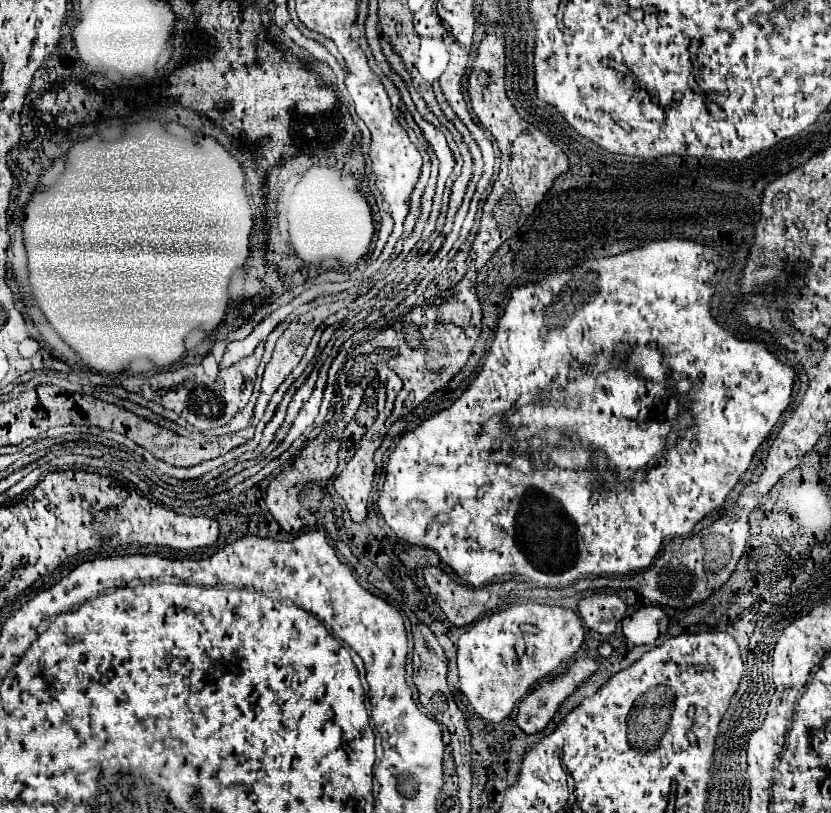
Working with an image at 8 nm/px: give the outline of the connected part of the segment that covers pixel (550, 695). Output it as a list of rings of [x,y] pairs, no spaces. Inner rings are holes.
[[[578,658],[566,674],[552,682],[540,684],[534,692],[530,692],[518,708],[516,722],[526,734],[536,734],[546,728],[546,724],[556,714],[556,708],[560,702],[564,702],[566,696],[570,696],[586,678],[590,678],[598,670],[598,661],[588,658]]]

